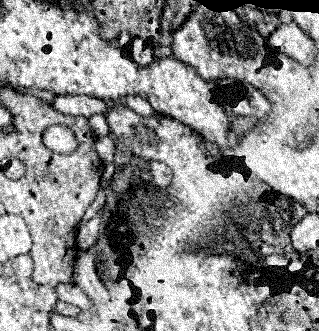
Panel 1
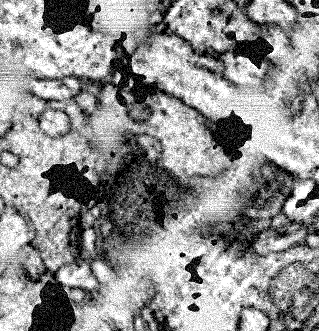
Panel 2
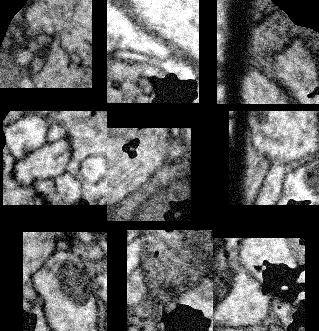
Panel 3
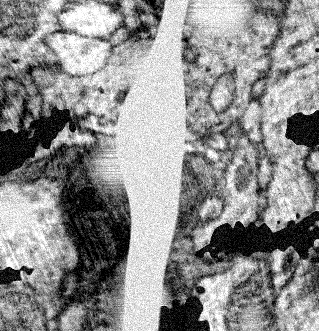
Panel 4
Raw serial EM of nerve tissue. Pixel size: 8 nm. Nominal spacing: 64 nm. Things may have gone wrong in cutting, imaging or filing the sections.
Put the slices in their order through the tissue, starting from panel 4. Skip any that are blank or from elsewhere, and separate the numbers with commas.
4, 1, 2, 3

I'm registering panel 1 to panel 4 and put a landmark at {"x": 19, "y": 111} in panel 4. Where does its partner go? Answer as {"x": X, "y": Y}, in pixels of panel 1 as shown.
{"x": 58, "y": 312}

